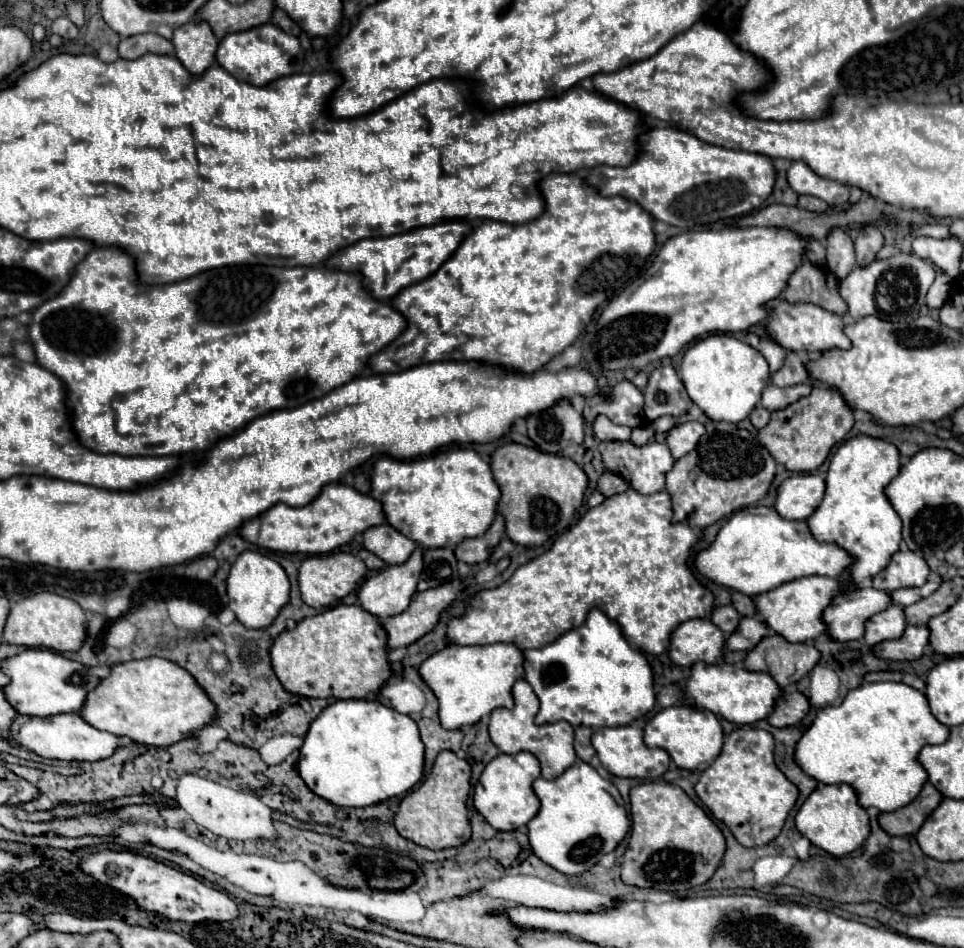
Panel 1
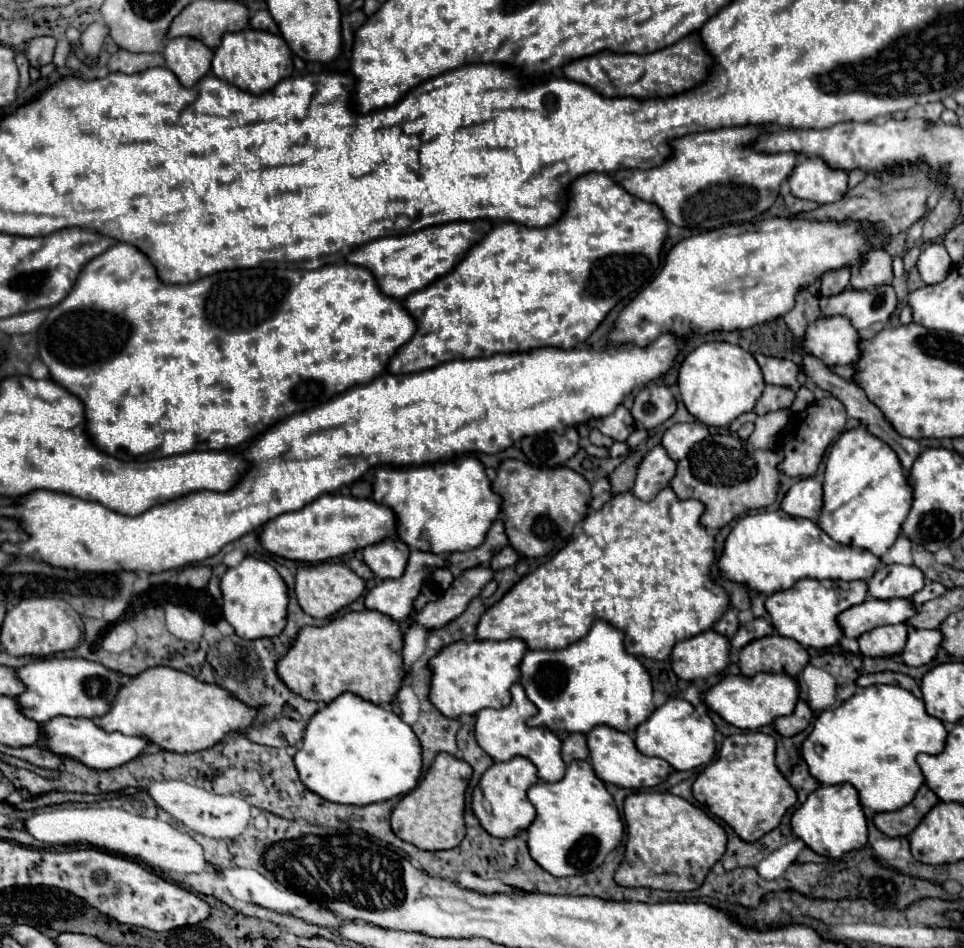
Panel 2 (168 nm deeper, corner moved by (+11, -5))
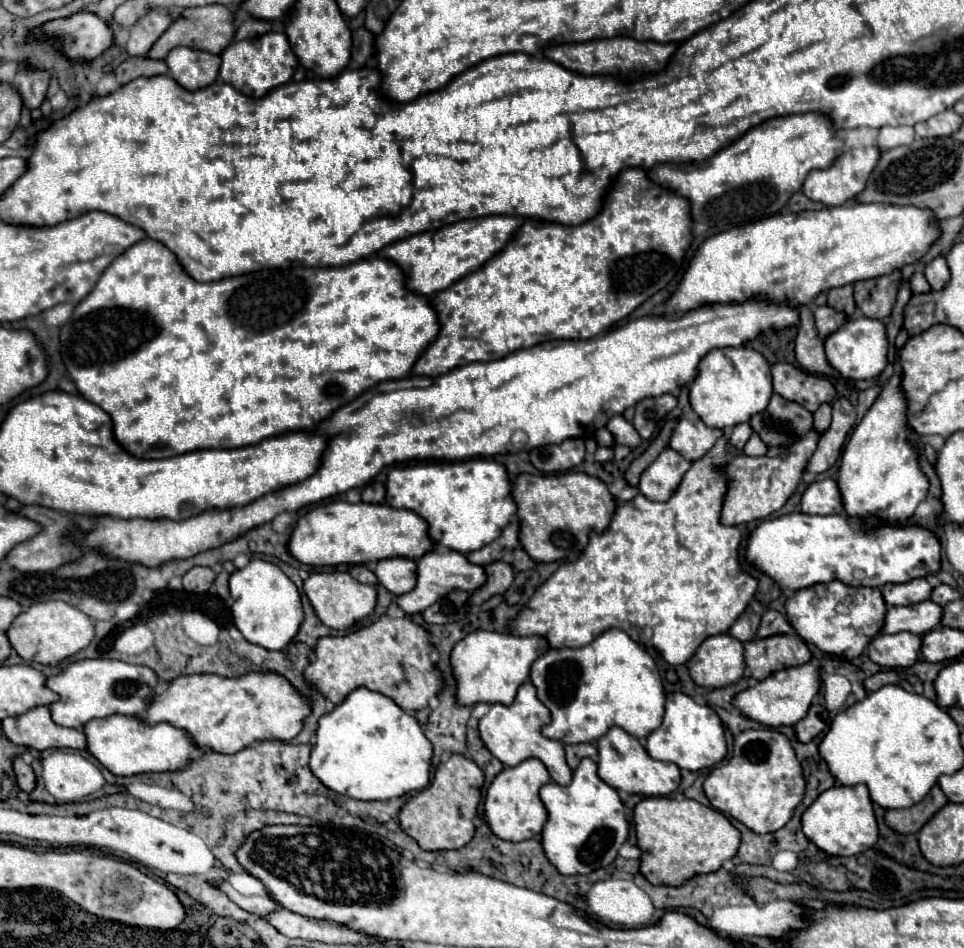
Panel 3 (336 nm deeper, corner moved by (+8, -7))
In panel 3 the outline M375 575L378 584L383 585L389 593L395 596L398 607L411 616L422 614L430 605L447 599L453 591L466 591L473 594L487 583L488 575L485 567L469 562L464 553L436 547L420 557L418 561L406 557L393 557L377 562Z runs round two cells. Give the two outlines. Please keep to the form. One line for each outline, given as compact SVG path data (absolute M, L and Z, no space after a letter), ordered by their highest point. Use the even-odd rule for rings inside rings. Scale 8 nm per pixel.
M436 547L416 561L415 589L404 595L396 596L395 601L408 616L416 613L422 614L430 605L441 602L441 597L445 600L451 592L456 590L473 594L477 589L485 586L487 580L488 575L485 572L485 567L469 562L466 554L448 548Z
M393 557L377 562L375 575L393 596L411 592L416 586L416 561L406 557Z

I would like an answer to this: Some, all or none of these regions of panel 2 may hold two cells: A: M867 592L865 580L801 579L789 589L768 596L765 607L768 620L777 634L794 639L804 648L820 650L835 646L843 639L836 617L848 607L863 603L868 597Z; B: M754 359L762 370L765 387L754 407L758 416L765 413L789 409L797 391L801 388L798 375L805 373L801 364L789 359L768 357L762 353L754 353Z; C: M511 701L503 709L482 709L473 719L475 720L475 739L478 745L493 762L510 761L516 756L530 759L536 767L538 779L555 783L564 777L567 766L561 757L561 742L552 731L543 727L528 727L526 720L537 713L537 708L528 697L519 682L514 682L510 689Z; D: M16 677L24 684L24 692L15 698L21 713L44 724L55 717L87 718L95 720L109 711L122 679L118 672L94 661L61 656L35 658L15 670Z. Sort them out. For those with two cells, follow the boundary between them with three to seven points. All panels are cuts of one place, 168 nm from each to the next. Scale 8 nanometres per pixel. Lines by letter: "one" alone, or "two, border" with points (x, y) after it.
A: one
B: two, border (765, 384), (787, 385), (796, 392)
C: one
D: one

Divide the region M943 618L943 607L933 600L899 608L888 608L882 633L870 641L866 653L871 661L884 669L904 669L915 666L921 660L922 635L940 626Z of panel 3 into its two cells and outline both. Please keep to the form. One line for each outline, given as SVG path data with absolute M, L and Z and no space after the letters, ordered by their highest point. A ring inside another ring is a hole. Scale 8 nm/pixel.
M933 600L899 608L888 608L882 633L895 634L908 631L914 635L926 635L940 626L943 607Z
M908 631L881 633L870 641L866 653L871 661L884 669L904 669L915 666L921 660L922 636Z

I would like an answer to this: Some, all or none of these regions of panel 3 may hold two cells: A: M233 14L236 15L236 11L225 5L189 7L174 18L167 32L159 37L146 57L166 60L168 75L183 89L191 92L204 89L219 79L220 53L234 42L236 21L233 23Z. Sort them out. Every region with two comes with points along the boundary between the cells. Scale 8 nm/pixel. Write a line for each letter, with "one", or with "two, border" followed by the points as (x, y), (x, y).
A: two, border (219, 55), (206, 50), (180, 45), (176, 46), (165, 57), (166, 59)

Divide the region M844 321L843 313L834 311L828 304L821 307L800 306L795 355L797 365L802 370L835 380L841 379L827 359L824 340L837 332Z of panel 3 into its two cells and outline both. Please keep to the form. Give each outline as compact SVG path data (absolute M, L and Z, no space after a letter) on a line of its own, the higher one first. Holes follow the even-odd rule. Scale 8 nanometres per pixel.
M828 304L813 306L812 312L818 336L822 340L837 332L845 321L843 313L834 311Z
M811 305L800 306L800 322L795 345L797 365L809 373L839 380L840 374L827 359L824 340L818 336L812 310Z

